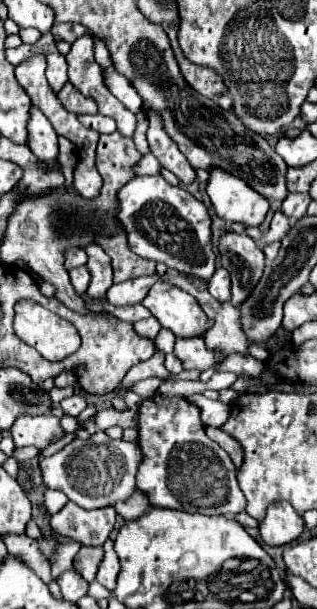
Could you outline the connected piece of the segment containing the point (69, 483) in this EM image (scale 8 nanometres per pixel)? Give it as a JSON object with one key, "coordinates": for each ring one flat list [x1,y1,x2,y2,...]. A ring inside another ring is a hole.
{"coordinates":[[97,430,89,440,73,440,63,450,45,458,41,462,43,482,63,492,71,502,79,504,85,510,115,506,117,502,125,502,137,490,135,476,141,464,141,448,135,442,113,440,103,430]]}

